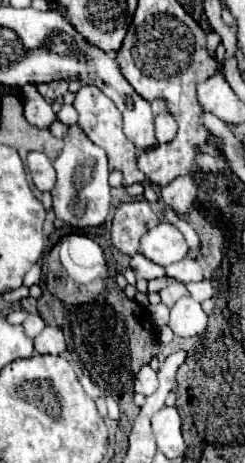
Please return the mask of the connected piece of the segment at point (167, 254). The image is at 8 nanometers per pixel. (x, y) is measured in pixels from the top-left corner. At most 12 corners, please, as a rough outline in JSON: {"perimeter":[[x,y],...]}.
{"perimeter":[[159,222],[141,236],[139,252],[159,266],[187,256],[173,224]]}

